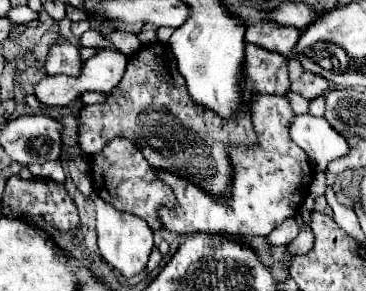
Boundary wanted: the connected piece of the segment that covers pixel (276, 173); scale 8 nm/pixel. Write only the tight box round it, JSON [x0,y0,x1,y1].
[155,96,313,236]

